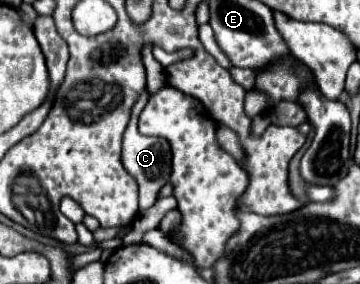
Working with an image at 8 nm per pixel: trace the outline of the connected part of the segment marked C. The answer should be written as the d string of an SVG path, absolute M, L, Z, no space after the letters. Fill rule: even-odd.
M145 88L143 94L137 98L137 104L133 106L129 126L127 126L125 134L123 134L123 150L121 150L121 160L123 160L125 170L139 184L139 210L147 210L147 208L151 208L155 204L157 192L167 184L169 174L171 174L171 148L169 148L169 142L165 138L149 138L149 136L143 136L137 130L137 118L141 114L141 110L145 108L147 100L149 100L149 92Z

